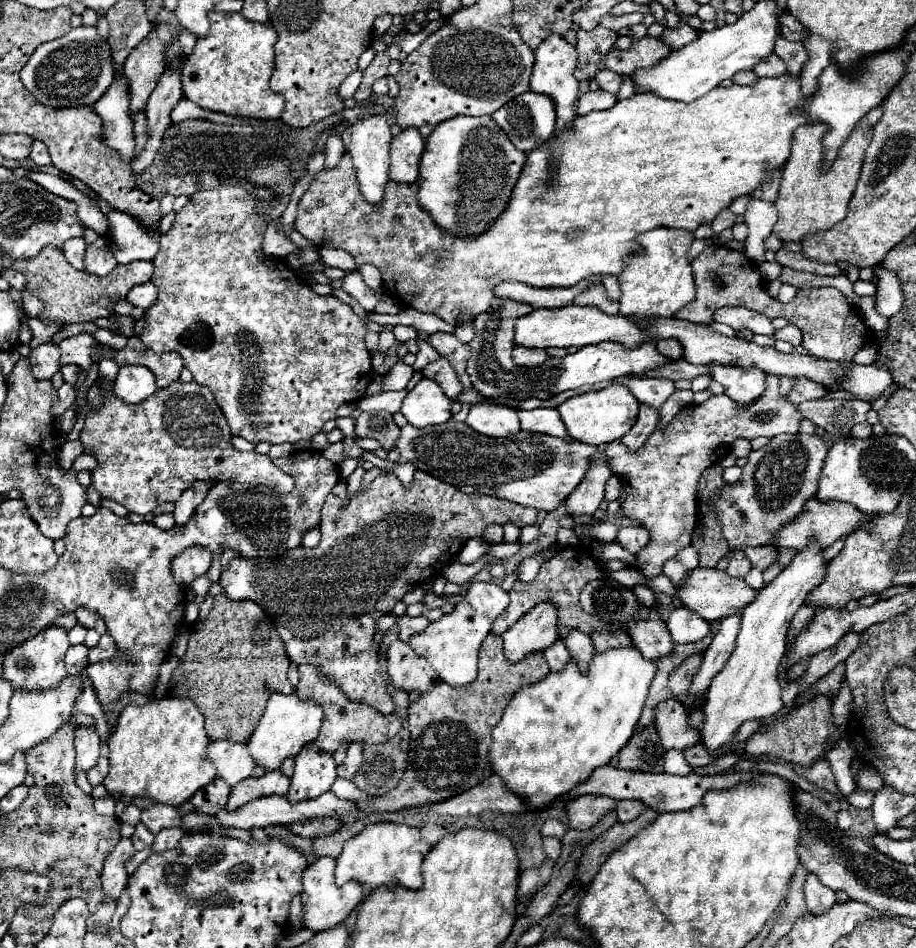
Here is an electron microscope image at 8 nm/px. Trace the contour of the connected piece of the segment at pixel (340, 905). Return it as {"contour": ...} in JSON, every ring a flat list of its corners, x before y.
{"contour":[[319,857,313,861,307,871,303,873,303,893,301,893,301,903,303,903,303,923,305,927,313,931,325,931,329,927,339,925,341,921,347,919,347,915,361,903,363,899,363,885,357,881,349,881,345,885,335,883,335,859,333,857]]}

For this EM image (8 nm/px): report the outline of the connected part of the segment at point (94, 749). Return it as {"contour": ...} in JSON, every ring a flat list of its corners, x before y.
{"contour":[[79,727,75,733,75,773,87,773,91,767,95,767,99,755,101,755,101,739,95,735,93,727]]}

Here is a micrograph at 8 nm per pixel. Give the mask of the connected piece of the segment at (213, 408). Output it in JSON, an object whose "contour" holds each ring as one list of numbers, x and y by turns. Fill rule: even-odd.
{"contour":[[97,379,97,385,103,391,103,407,87,417,85,427,81,431,81,443,99,461,99,467,91,471,91,483,95,485,97,493,101,497,121,503,129,513,145,515,165,501,175,503,181,491,199,479,255,483,265,485,277,493,289,493,293,489,293,477,277,469,267,455,259,455,255,451,245,453,231,447,231,431,225,421,225,415,221,413,213,393,201,387,199,383,175,381,137,405,127,405,121,399,107,393,109,383]]}

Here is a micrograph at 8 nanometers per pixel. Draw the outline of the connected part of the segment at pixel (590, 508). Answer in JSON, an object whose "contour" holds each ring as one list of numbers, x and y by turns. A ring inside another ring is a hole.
{"contour":[[597,455,591,461,589,475,575,487,575,491,565,499,569,515,593,515,603,501,605,481,611,477,605,463,605,455]]}

